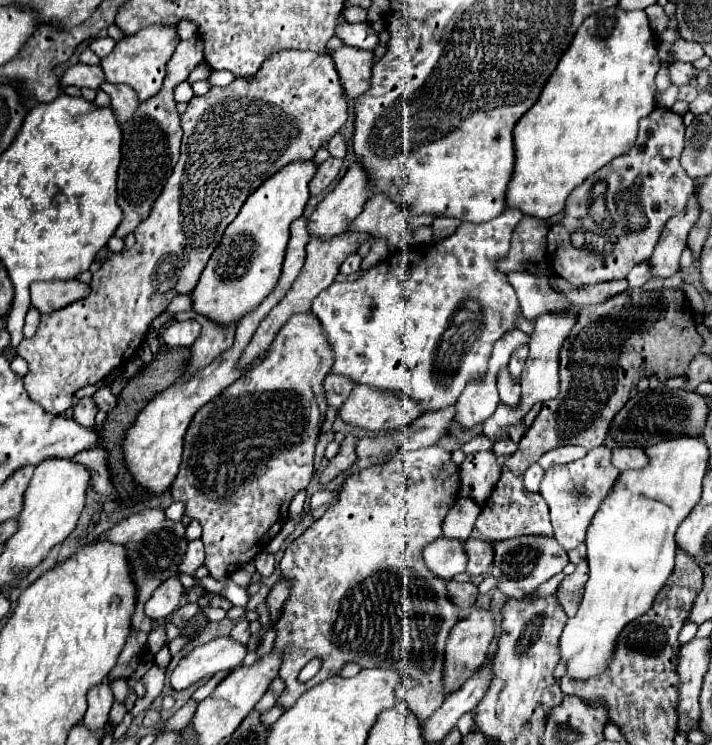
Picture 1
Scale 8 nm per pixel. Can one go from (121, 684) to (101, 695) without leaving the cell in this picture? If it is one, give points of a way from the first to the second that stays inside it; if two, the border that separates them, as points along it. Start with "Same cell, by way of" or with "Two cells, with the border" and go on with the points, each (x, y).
Two cells, with the border (110, 680), (110, 686), (113, 691), (114, 701)

